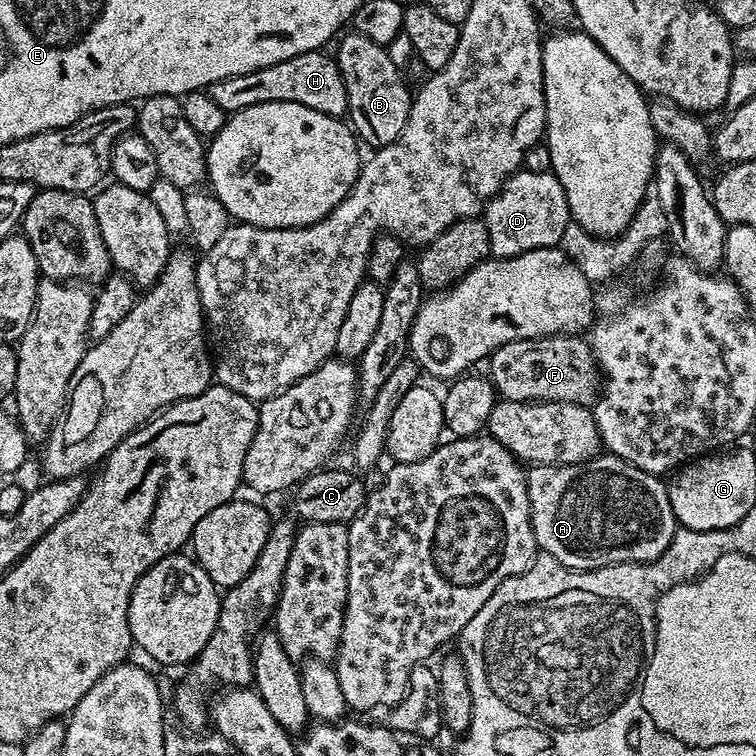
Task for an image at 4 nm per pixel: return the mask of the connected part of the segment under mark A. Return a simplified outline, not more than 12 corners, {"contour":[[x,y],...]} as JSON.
{"contour":[[611,454],[527,469],[537,549],[648,564],[678,523],[665,481]]}

